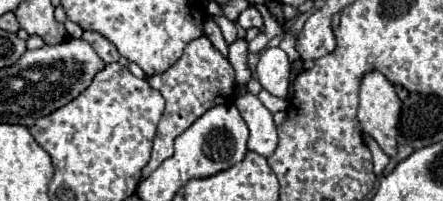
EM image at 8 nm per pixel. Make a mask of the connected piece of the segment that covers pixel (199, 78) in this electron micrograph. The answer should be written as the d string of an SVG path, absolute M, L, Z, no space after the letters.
M198 37L190 41L184 49L184 55L164 73L152 75L148 83L162 93L166 99L166 109L162 113L162 119L156 129L154 137L154 147L152 147L152 157L148 165L142 169L142 179L146 179L166 157L174 153L174 139L186 131L200 115L204 115L210 107L214 105L224 105L232 99L232 93L236 89L236 79L234 79L234 67L228 63L226 57L210 43L208 37Z

